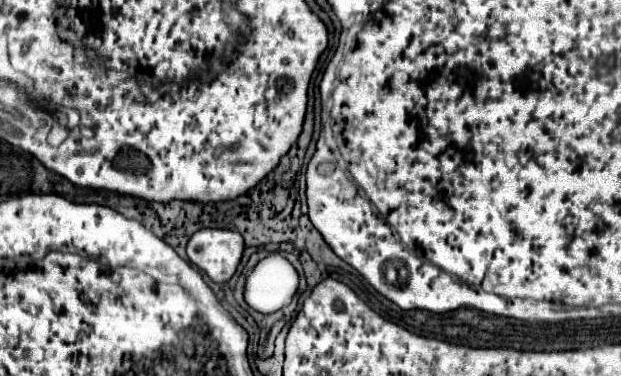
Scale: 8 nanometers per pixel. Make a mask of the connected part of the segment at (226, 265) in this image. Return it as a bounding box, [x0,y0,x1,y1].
[186,228,244,284]

